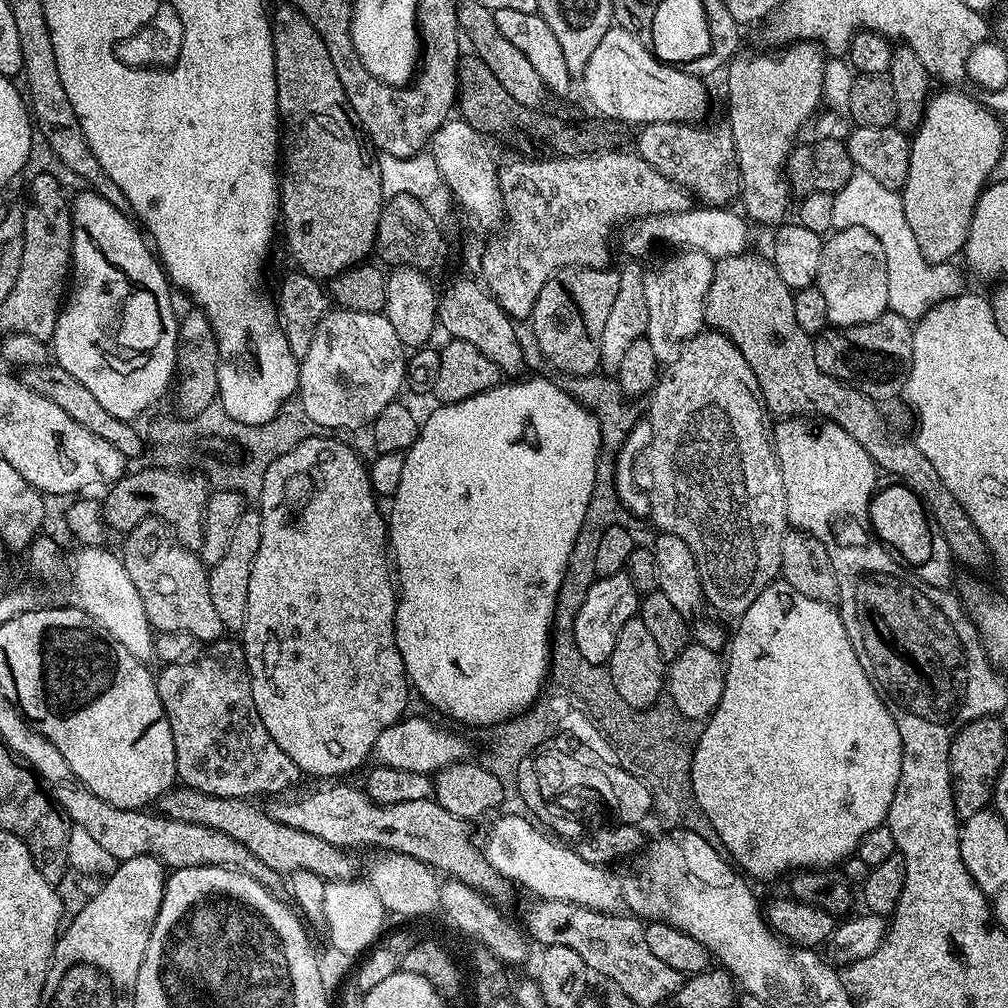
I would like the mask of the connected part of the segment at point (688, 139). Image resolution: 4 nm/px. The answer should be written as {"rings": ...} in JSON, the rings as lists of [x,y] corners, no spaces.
{"rings":[[[658,122],[645,124],[639,129],[640,137],[634,144],[654,170],[666,174],[675,184],[681,184],[701,205],[728,206],[740,194],[740,167],[734,150],[732,130],[721,128],[700,128],[699,123]]]}

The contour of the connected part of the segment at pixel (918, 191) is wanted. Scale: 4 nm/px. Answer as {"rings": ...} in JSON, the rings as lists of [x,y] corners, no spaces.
{"rings":[[[964,90],[937,91],[924,106],[924,116],[915,125],[910,136],[908,157],[910,170],[902,189],[902,206],[906,210],[906,222],[918,240],[918,246],[925,258],[940,266],[943,260],[952,262],[963,253],[964,243],[970,230],[976,200],[989,181],[988,175],[1000,167],[1000,156],[1006,147],[1001,117],[979,103],[975,95],[960,92]]]}

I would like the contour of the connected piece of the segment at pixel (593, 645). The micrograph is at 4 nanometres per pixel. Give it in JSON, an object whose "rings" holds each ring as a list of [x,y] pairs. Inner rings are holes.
{"rings":[[[627,571],[599,577],[586,590],[586,602],[582,602],[582,610],[578,610],[574,622],[574,642],[586,662],[598,665],[608,662],[610,654],[614,654],[614,642],[618,642],[618,630],[637,615],[641,597]]]}

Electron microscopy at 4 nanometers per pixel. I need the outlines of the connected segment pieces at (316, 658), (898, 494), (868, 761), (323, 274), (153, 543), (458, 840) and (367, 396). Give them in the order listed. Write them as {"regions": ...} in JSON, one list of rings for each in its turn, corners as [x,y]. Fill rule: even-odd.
{"regions":[[[[321,434],[311,436],[302,442],[298,442],[298,446],[294,446],[294,450],[290,450],[286,454],[279,456],[274,462],[270,462],[270,466],[266,470],[266,474],[262,478],[262,486],[258,490],[258,511],[260,513],[260,521],[262,522],[262,542],[258,542],[258,554],[254,558],[254,566],[250,570],[250,594],[248,595],[248,609],[246,610],[246,622],[242,629],[242,643],[244,646],[244,661],[248,667],[248,677],[250,678],[250,686],[252,687],[252,697],[254,698],[254,706],[258,710],[258,718],[262,718],[262,726],[266,726],[266,734],[270,734],[270,738],[274,738],[274,742],[278,742],[280,747],[280,755],[285,761],[288,760],[292,764],[297,764],[302,771],[308,776],[332,776],[328,778],[344,778],[347,772],[352,772],[355,768],[360,768],[364,764],[364,759],[372,756],[372,747],[374,742],[378,742],[378,734],[382,734],[382,730],[386,730],[386,726],[394,726],[409,711],[408,708],[408,692],[410,696],[410,685],[408,675],[404,672],[404,663],[402,662],[402,654],[398,654],[398,646],[396,645],[396,602],[398,599],[397,589],[394,587],[394,576],[390,571],[390,532],[386,527],[386,516],[380,513],[378,497],[372,491],[372,483],[368,477],[368,468],[366,464],[360,461],[360,456],[348,444],[343,444],[340,440],[331,440],[331,435]]],[[[888,482],[885,486],[877,487],[872,494],[868,517],[872,523],[872,531],[877,540],[888,549],[888,553],[903,564],[913,576],[935,588],[951,589],[954,560],[946,560],[946,556],[930,556],[930,534],[926,528],[928,507],[920,495],[912,488],[899,482]],[[904,556],[904,558],[899,558]]],[[[780,578],[767,584],[762,594],[758,594],[758,598],[750,602],[746,614],[740,616],[735,628],[736,637],[733,640],[731,637],[726,648],[724,689],[720,699],[722,714],[719,715],[717,732],[701,740],[700,752],[693,752],[692,789],[696,803],[706,814],[706,818],[710,818],[714,830],[718,830],[723,851],[729,852],[736,859],[735,867],[745,868],[740,870],[749,877],[757,876],[760,880],[768,880],[771,876],[780,876],[783,872],[788,874],[793,870],[832,868],[853,855],[863,836],[888,819],[890,802],[894,802],[894,790],[898,786],[902,770],[902,738],[898,738],[898,726],[894,726],[890,710],[886,710],[870,678],[866,678],[866,670],[862,670],[862,662],[858,662],[858,654],[854,654],[854,646],[846,634],[846,626],[839,611],[831,603],[798,594],[794,586]]],[[[291,3],[273,11],[270,19],[276,59],[276,97],[282,125],[282,236],[288,239],[288,252],[296,259],[295,267],[318,281],[328,282],[373,255],[380,211],[386,203],[378,156],[364,135],[364,128],[356,123],[354,106],[350,106],[346,90],[342,90],[342,82],[338,82],[330,50],[326,50],[326,42],[322,42],[315,26]]],[[[148,516],[123,537],[122,559],[130,582],[146,606],[146,618],[157,633],[184,631],[199,642],[221,639],[226,629],[222,626],[210,599],[209,569],[197,553],[185,548],[171,528],[159,516]]],[[[332,782],[329,788],[320,788],[301,800],[284,800],[270,808],[270,815],[294,830],[304,830],[330,842],[335,848],[357,850],[356,848],[378,848],[386,852],[401,852],[410,858],[418,858],[431,866],[437,873],[466,882],[471,888],[485,894],[493,894],[506,884],[484,861],[483,851],[468,841],[469,825],[450,810],[437,804],[435,799],[422,802],[398,802],[397,804],[376,804],[368,797],[363,787],[351,788],[348,782]]],[[[333,307],[314,330],[314,342],[300,360],[298,403],[321,430],[364,428],[405,387],[406,349],[383,312]]]]}

